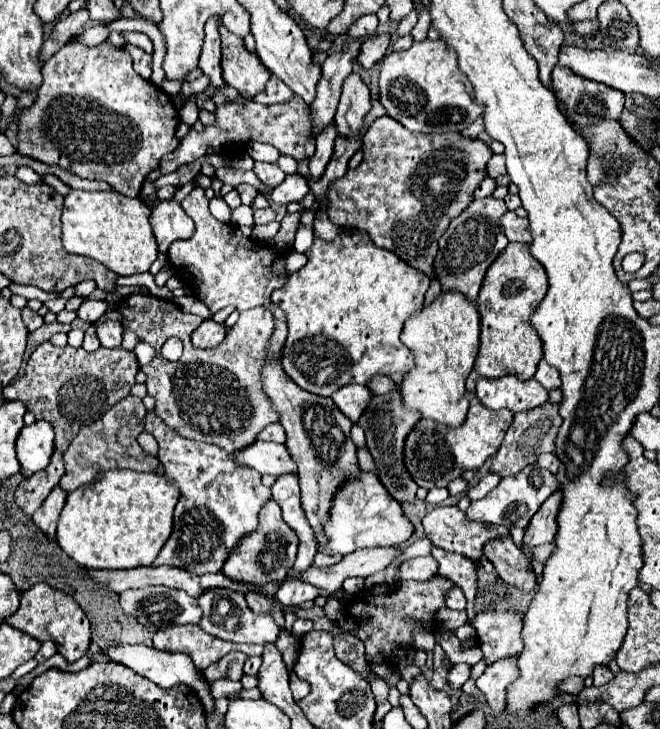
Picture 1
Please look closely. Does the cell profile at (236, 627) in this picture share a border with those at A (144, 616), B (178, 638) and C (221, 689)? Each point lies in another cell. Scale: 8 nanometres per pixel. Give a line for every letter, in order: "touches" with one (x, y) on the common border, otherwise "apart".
A: touches (201, 609)
B: touches (226, 640)
C: apart

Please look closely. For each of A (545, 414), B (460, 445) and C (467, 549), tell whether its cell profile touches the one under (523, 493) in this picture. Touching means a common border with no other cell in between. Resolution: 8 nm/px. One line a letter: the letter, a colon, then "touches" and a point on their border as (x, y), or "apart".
A: touches (520, 470)
B: apart
C: touches (485, 522)

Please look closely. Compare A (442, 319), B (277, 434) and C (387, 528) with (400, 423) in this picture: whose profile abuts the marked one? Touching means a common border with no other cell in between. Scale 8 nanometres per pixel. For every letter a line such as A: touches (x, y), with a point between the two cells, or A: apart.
A: touches (403, 407)
B: apart
C: touches (388, 492)

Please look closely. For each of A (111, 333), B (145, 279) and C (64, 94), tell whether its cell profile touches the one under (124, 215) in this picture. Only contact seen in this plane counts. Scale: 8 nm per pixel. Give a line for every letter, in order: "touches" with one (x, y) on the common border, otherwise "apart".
A: apart
B: touches (133, 274)
C: touches (127, 196)

